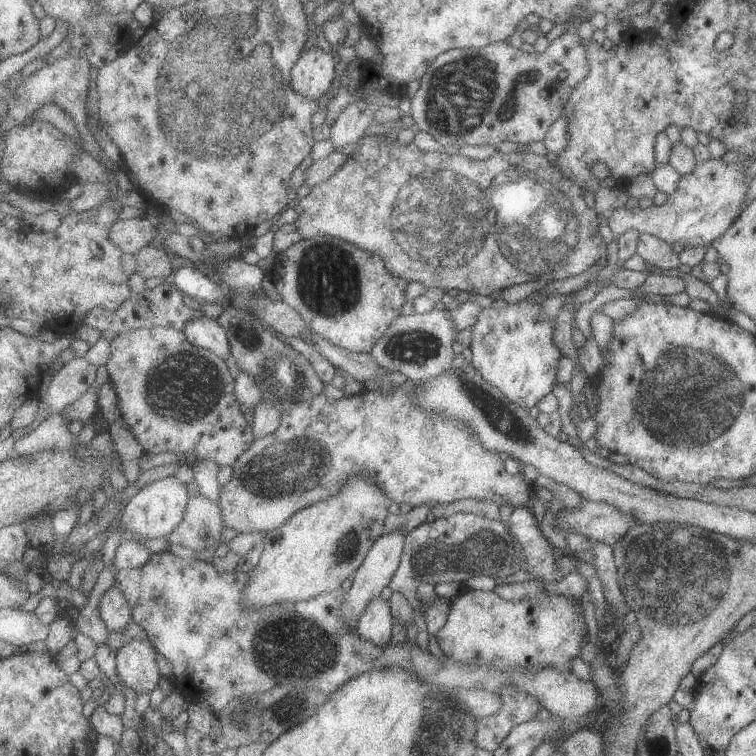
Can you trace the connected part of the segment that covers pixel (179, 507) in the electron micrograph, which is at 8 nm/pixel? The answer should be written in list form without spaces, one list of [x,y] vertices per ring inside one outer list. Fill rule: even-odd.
[[[175,476],[165,477],[144,486],[129,500],[120,524],[123,530],[138,534],[146,540],[152,538],[168,540],[169,534],[175,532],[183,522],[189,501],[187,484],[182,483]]]

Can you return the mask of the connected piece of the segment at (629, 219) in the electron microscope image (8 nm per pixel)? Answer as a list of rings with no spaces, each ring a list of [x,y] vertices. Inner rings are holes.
[[[709,157],[695,164],[689,174],[680,176],[677,188],[666,196],[663,204],[647,208],[628,208],[625,204],[623,208],[608,213],[608,226],[617,236],[632,230],[657,236],[674,247],[679,242],[685,249],[709,244],[723,235],[741,212],[750,182],[744,173],[746,165],[748,163],[743,160],[734,159],[726,163],[722,158]]]

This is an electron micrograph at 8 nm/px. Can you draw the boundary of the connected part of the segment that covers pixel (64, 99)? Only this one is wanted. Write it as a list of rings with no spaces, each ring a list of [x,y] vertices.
[[[67,56],[65,59],[59,59],[21,79],[15,86],[15,98],[8,105],[10,124],[21,124],[22,127],[25,127],[25,124],[33,118],[35,109],[41,108],[49,102],[54,102],[66,113],[73,115],[75,124],[79,126],[81,132],[87,132],[86,104],[90,90],[89,72],[91,72],[91,62],[87,58]]]

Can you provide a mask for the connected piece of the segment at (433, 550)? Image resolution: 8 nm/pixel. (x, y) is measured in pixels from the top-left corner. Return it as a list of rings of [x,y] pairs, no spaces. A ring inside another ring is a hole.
[[[457,513],[433,522],[427,521],[407,534],[401,566],[395,572],[390,588],[400,592],[405,601],[413,606],[412,621],[417,628],[414,642],[421,650],[429,648],[429,640],[416,595],[418,582],[431,585],[445,582],[462,584],[471,574],[493,576],[497,570],[508,567],[511,560],[520,555],[511,543],[509,534],[500,521],[479,518],[471,513]]]

